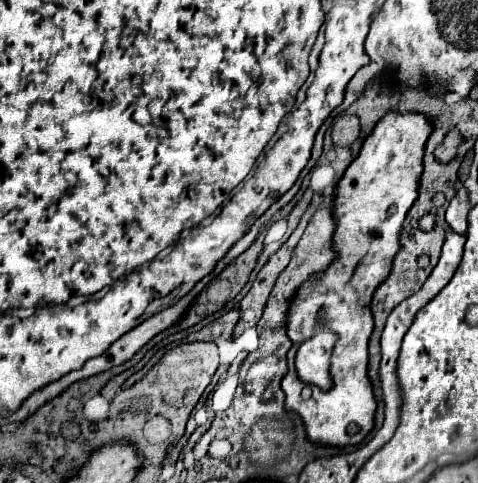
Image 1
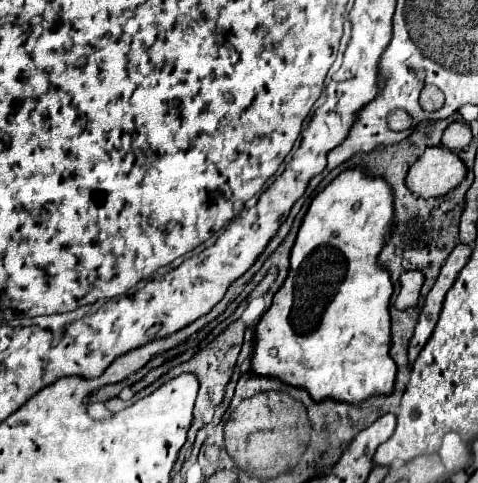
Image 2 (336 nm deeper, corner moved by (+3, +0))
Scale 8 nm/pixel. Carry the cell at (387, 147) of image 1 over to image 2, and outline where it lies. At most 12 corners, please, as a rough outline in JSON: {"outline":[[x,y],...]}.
{"outline":[[387,181],[313,199],[253,375],[393,391]]}

